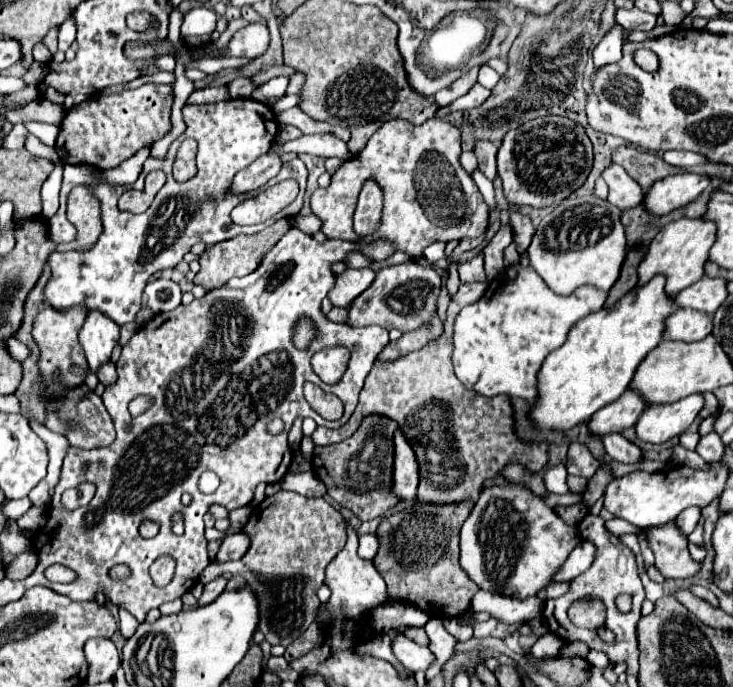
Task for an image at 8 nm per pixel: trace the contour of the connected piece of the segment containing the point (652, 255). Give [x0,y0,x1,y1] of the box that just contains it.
[638,218,716,296]

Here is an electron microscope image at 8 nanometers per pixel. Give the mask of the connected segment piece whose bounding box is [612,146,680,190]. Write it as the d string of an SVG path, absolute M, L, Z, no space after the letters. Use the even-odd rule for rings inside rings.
M622 146L612 154L612 160L620 164L644 190L656 180L662 180L670 174L680 172L678 168L666 164L662 158L656 158L650 152L642 152L636 146Z

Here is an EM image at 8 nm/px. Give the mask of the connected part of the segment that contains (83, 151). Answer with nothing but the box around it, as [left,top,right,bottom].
[54,84,170,170]

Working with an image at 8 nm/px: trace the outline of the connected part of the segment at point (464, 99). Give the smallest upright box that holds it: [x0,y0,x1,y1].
[436,84,490,118]

